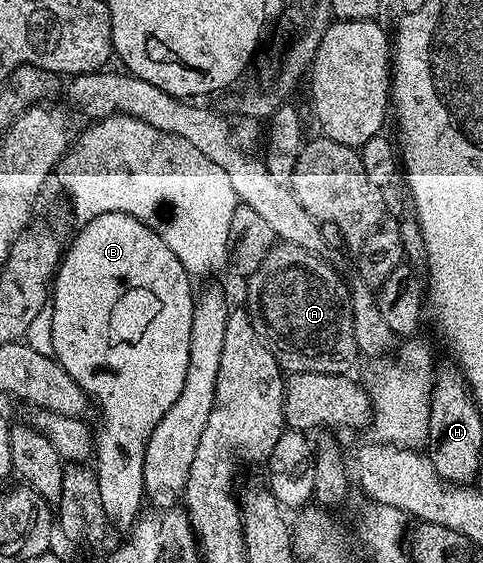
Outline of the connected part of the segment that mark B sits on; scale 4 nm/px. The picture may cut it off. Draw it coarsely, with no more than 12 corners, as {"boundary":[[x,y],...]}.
{"boundary":[[123,212],[52,280],[53,357],[105,409],[103,512],[146,501],[191,356],[191,275]]}

